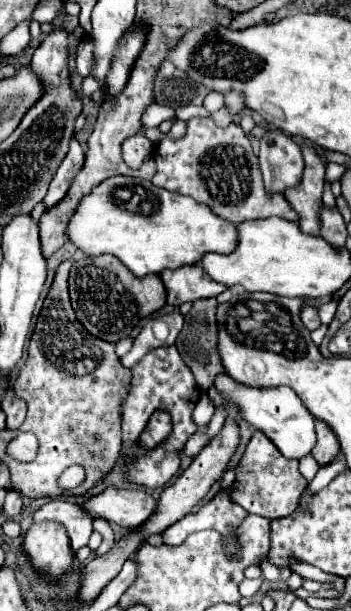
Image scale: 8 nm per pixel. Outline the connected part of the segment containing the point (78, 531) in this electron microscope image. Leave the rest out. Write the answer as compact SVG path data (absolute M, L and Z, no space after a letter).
M52 499L42 509L38 509L34 513L34 521L60 521L68 529L74 555L80 547L88 545L88 539L92 535L92 515L62 499Z

